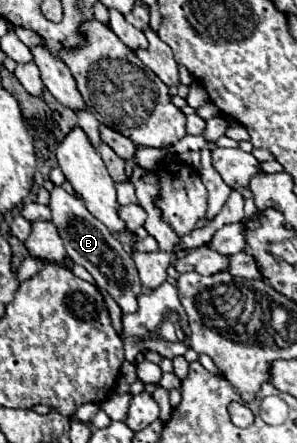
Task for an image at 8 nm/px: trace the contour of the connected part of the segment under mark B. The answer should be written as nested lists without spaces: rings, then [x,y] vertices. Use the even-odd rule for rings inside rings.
[[[55,186],[51,190],[51,202],[49,208],[53,212],[53,222],[59,226],[59,234],[65,242],[65,250],[67,256],[71,256],[77,264],[81,264],[93,278],[95,284],[105,290],[119,306],[125,314],[133,314],[137,312],[137,298],[143,292],[139,274],[137,274],[137,266],[131,258],[131,254],[127,254],[123,250],[123,246],[117,242],[117,238],[107,230],[107,226],[103,226],[103,222],[99,222],[85,206],[79,198],[67,194],[61,186]]]

